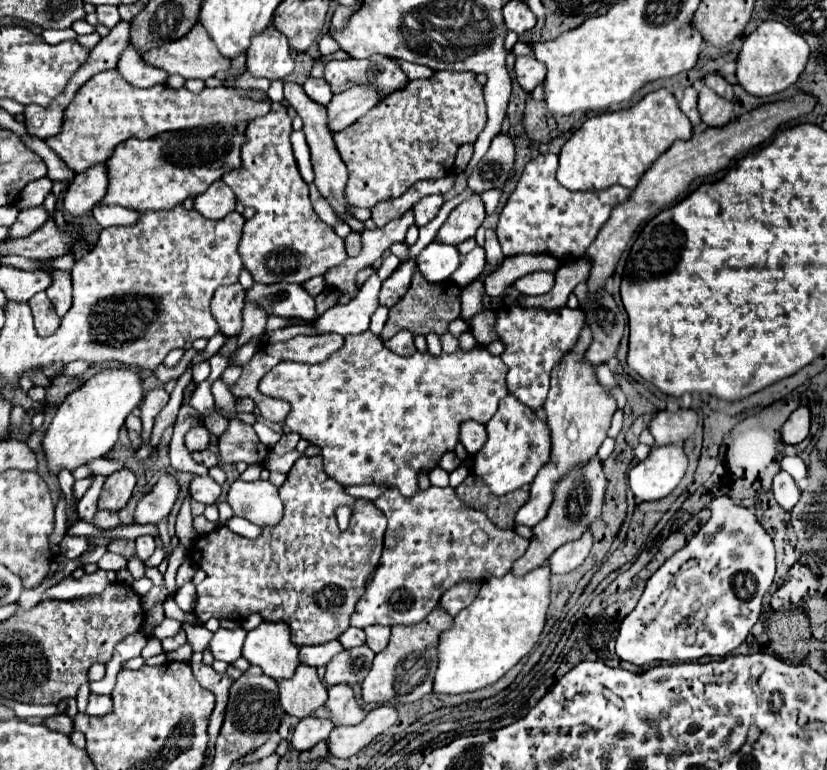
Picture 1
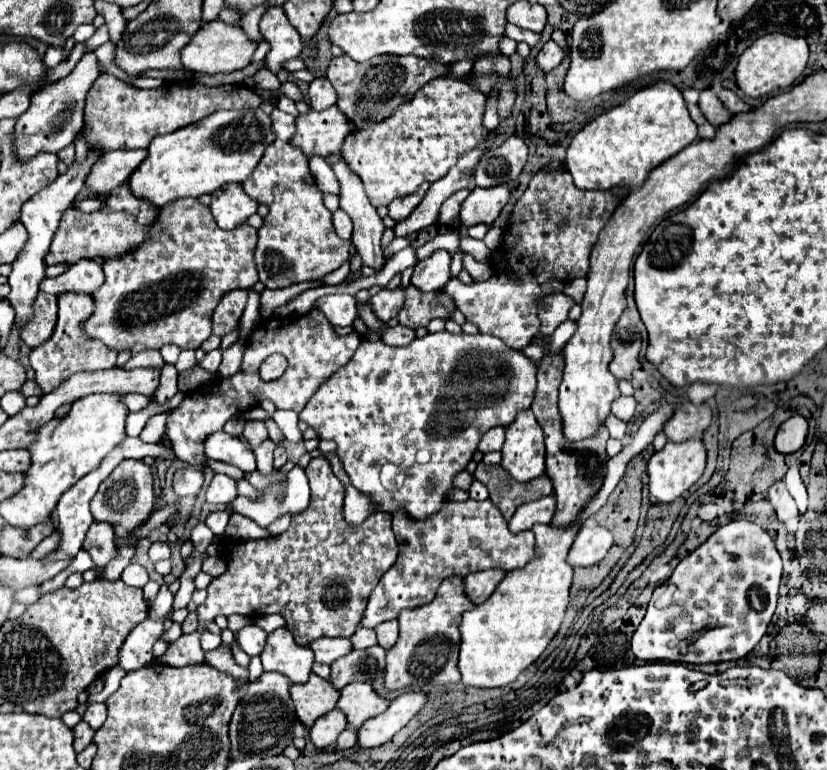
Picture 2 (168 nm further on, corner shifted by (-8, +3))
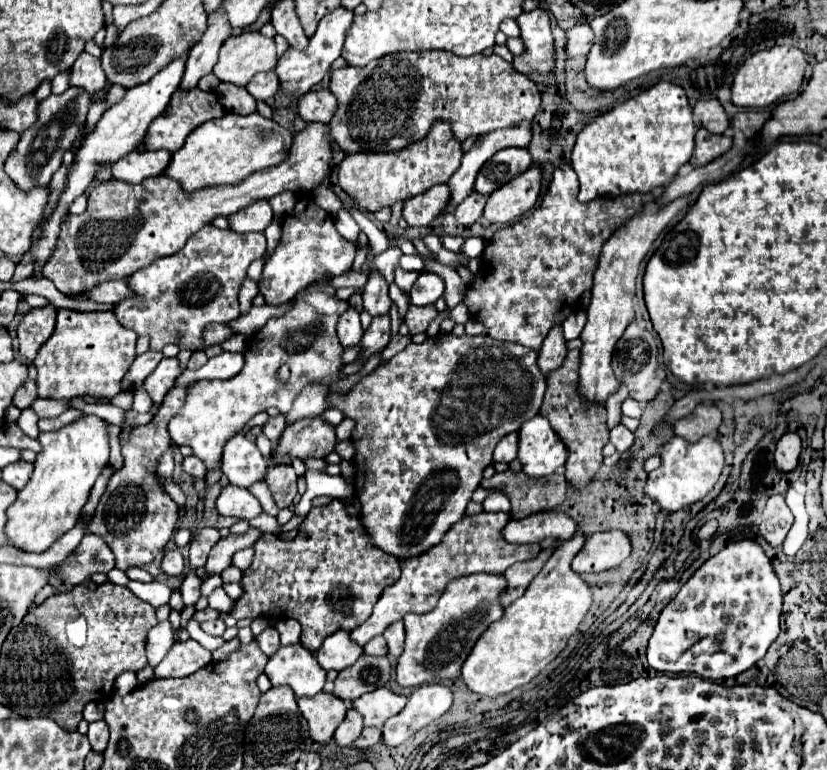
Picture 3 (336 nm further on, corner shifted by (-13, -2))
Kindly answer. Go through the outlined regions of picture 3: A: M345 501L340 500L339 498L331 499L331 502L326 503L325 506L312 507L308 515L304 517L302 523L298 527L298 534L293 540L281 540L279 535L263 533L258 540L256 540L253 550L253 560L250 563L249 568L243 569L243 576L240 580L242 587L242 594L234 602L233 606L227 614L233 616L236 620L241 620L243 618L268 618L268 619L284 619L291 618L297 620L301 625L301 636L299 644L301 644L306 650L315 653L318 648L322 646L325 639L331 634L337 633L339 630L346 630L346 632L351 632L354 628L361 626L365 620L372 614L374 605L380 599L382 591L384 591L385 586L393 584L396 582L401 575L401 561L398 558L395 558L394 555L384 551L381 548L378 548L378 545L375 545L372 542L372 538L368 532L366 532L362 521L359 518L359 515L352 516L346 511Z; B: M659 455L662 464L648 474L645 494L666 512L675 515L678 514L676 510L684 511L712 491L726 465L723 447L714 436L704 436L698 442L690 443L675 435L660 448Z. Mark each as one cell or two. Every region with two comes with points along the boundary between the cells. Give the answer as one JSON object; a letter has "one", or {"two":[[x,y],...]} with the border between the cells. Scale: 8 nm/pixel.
{"A":"one","B":"one"}

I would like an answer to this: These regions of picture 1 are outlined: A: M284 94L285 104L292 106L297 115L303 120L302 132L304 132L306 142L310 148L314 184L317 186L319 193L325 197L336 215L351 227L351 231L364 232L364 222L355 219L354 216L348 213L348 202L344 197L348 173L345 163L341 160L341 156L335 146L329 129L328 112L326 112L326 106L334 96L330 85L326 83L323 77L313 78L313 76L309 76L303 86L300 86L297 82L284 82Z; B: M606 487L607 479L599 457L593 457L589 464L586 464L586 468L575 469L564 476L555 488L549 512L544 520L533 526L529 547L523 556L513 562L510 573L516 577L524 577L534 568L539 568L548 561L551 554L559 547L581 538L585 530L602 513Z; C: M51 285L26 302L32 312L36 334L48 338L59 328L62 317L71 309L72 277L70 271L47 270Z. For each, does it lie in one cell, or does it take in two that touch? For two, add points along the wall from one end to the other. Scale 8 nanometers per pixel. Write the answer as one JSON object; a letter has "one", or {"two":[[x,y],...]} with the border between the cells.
{"A":{"two":[[303,86],[304,91],[312,99],[318,104],[325,106]]},"B":"one","C":{"two":[[45,291],[55,311],[61,317]]}}

